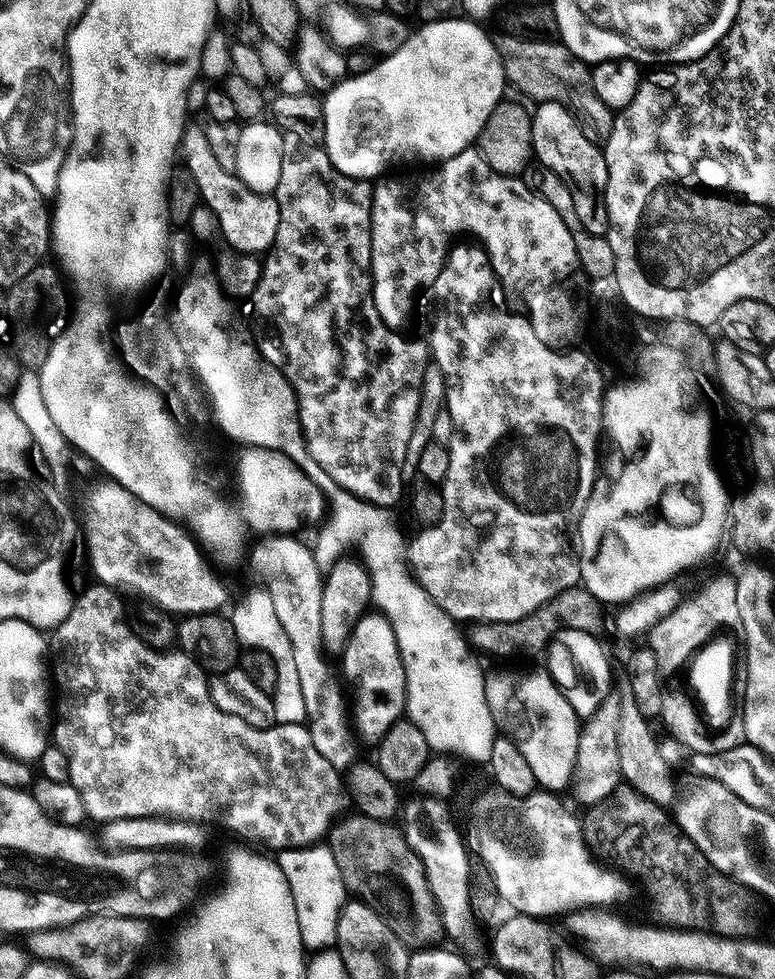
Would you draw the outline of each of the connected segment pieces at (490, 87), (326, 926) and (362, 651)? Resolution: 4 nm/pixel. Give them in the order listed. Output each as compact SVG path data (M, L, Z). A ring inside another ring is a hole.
M456 19L421 23L412 37L401 39L389 51L392 53L369 72L345 75L331 85L333 88L324 100L324 108L322 104L322 147L339 172L347 176L375 177L374 165L364 168L364 152L372 152L373 158L380 160L384 148L404 156L417 156L420 160L443 162L475 145L482 126L486 126L486 118L490 118L492 111L505 99L506 64L500 61L491 38L476 25L479 23L475 19Z
M324 844L285 849L279 853L278 860L294 898L299 933L302 934L305 949L324 950L331 947L336 940L338 915L346 901L344 878L331 849Z
M365 611L352 625L352 632L344 644L342 655L342 676L350 685L350 692L354 697L354 718L358 723L359 735L363 739L365 736L366 739L372 740L371 742L379 742L392 723L405 715L408 699L406 674L390 622L379 611Z

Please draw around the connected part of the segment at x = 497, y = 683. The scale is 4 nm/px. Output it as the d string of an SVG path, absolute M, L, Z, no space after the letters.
M546 670L540 672L491 672L484 678L486 690L486 706L490 706L492 721L503 735L516 743L522 750L522 758L534 770L534 778L541 789L553 794L563 793L567 784L573 783L576 775L576 759L578 758L578 738L582 727L581 717L577 716L574 706L564 696L564 692L553 682Z

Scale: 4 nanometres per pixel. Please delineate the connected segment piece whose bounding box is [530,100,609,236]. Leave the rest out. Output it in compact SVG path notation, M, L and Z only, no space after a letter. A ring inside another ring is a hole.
M545 100L535 105L536 113L531 113L532 154L539 167L558 174L568 181L570 198L574 198L574 210L582 226L595 236L607 236L608 211L606 210L606 158L601 145L591 140L573 116L568 105L559 100Z

